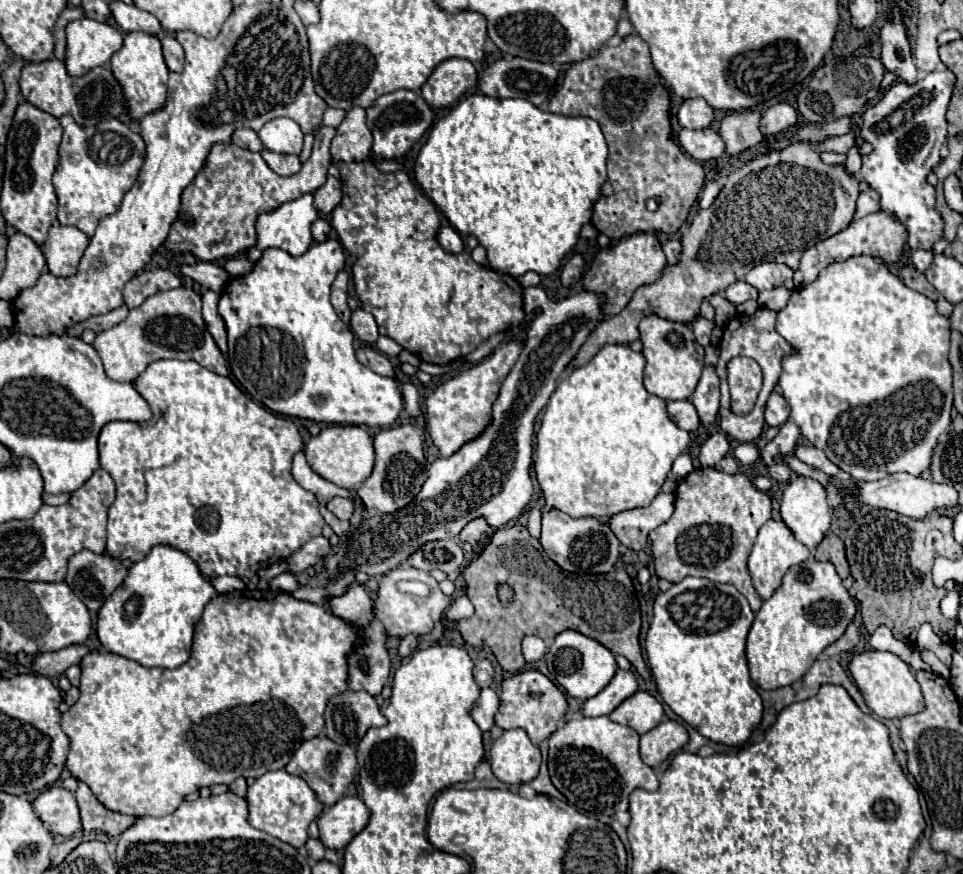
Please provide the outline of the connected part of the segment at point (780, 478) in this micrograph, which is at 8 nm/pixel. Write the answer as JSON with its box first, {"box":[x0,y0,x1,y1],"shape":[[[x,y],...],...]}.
{"box":[768,464,792,484],"shape":[[[784,464],[768,466],[768,474],[770,474],[770,478],[774,478],[774,480],[780,482],[780,484],[788,484],[788,480],[792,478],[792,472],[790,472],[788,466],[784,466]]]}

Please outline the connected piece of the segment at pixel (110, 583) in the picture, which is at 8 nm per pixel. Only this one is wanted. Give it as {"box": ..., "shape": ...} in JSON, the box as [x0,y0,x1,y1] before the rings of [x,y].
{"box":[64,550,128,612],"shape":[[[82,550],[70,558],[64,582],[86,604],[88,610],[98,612],[106,598],[122,584],[126,574],[128,570],[120,560]]]}

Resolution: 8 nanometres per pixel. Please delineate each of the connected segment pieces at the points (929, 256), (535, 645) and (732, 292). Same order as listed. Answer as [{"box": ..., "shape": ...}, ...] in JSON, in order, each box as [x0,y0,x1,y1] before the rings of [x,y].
[{"box":[912,248,934,274],"shape":[[[920,248],[920,250],[916,250],[916,252],[912,254],[912,266],[914,266],[918,272],[922,272],[922,274],[930,268],[932,260],[934,260],[934,254],[932,254],[930,250],[924,250],[924,248]]]},{"box":[522,636,546,662],"shape":[[[526,636],[522,654],[524,654],[526,662],[536,662],[546,654],[546,642],[540,636]]]},{"box":[724,280,758,306],"shape":[[[738,280],[738,282],[730,284],[730,286],[724,290],[724,298],[726,298],[728,302],[732,302],[734,306],[738,306],[738,304],[744,304],[746,300],[756,300],[756,298],[758,298],[758,290],[756,290],[754,286],[748,286],[748,282]]]}]

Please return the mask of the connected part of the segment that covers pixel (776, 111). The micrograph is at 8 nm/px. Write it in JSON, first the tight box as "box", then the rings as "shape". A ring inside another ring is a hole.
{"box":[760,102,798,134],"shape":[[[782,102],[764,112],[760,130],[762,130],[762,134],[778,134],[778,132],[794,126],[796,120],[798,120],[798,112],[790,104]]]}

